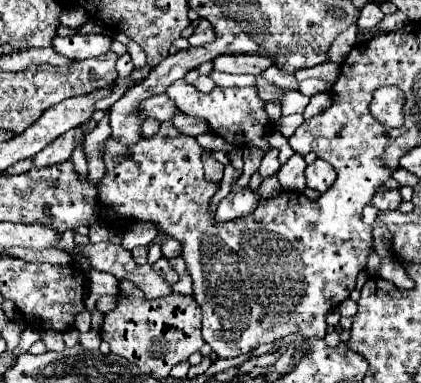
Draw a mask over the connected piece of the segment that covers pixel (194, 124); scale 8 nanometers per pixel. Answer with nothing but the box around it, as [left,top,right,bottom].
[173,112,211,138]

